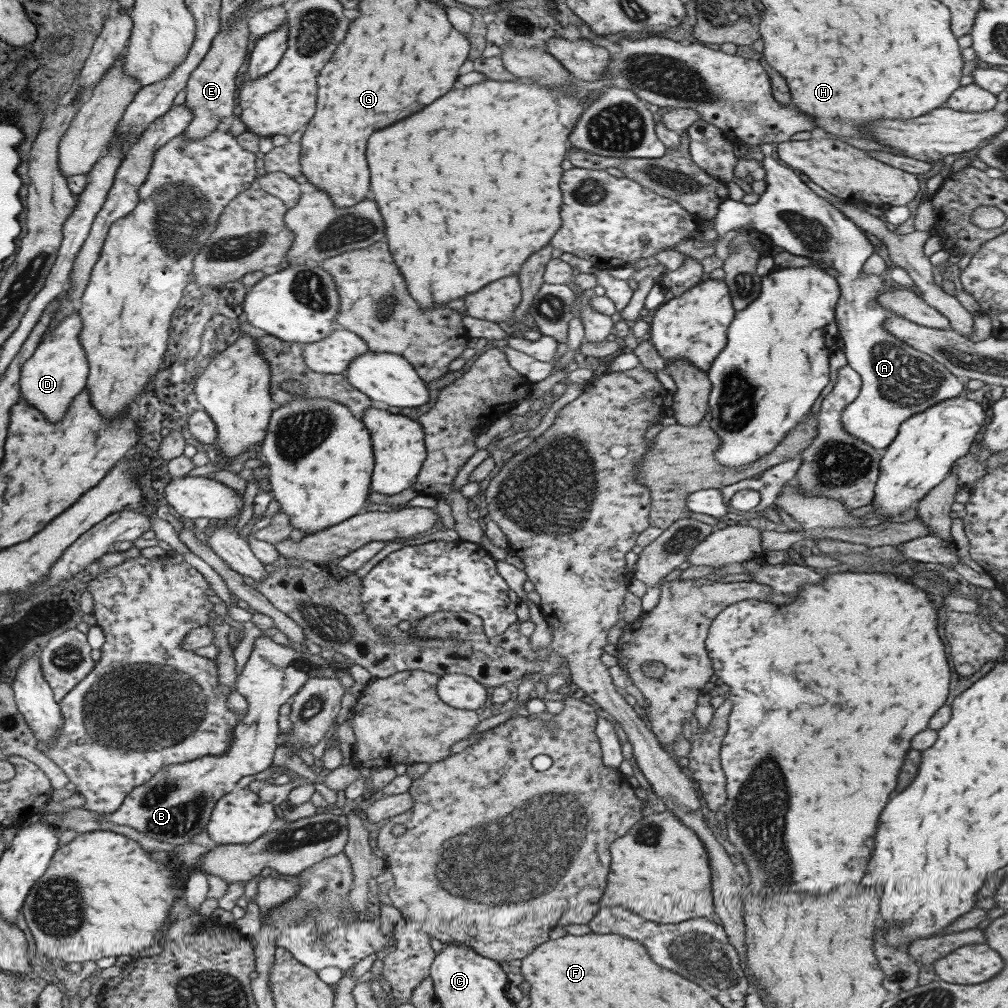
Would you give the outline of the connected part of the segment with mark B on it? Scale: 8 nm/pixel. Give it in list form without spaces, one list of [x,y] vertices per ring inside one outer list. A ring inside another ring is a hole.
[[[267,636],[255,638],[248,659],[233,686],[235,691],[245,698],[247,712],[233,727],[230,746],[225,753],[217,756],[205,755],[186,763],[168,764],[155,772],[146,783],[133,787],[111,814],[88,811],[80,805],[67,809],[63,816],[57,813],[33,816],[25,822],[25,826],[35,820],[42,820],[55,825],[59,834],[71,828],[79,835],[99,831],[98,824],[95,823],[99,818],[117,826],[130,826],[157,842],[173,846],[189,843],[192,838],[204,832],[213,805],[235,788],[239,778],[263,772],[271,764],[278,745],[277,735],[280,730],[277,727],[277,712],[281,705],[286,704],[287,699],[294,696],[308,678],[335,677],[334,672],[345,669],[347,665],[351,665],[349,674],[357,684],[367,684],[373,679],[365,668],[349,659],[343,663],[333,659],[327,662],[319,653],[308,655],[295,652],[288,646],[275,644]]]

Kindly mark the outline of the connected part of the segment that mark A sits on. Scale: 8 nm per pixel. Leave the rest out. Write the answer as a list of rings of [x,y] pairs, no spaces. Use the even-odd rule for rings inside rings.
[[[761,144],[759,152],[763,154],[761,163],[765,170],[766,187],[758,200],[744,207],[720,207],[715,216],[704,220],[705,226],[717,232],[727,232],[749,225],[760,237],[767,238],[783,251],[819,259],[839,272],[835,277],[840,292],[834,310],[836,327],[844,344],[847,366],[860,376],[860,391],[855,400],[842,410],[840,422],[845,432],[882,452],[895,438],[903,420],[940,400],[959,397],[963,381],[882,328],[890,314],[876,301],[876,296],[885,286],[881,284],[879,275],[861,274],[861,265],[876,251],[865,237],[865,232],[857,229],[832,203],[813,193],[799,179],[796,170],[776,158],[773,146]]]

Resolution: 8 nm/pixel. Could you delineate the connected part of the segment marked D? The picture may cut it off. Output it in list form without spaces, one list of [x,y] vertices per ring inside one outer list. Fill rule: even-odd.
[[[71,313],[61,320],[39,341],[31,356],[23,362],[20,370],[20,396],[24,402],[35,407],[44,419],[50,423],[57,422],[62,419],[63,413],[67,410],[67,405],[71,399],[84,387],[86,377],[88,376],[87,358],[85,351],[79,342],[78,336],[81,330],[82,322],[80,316]]]

